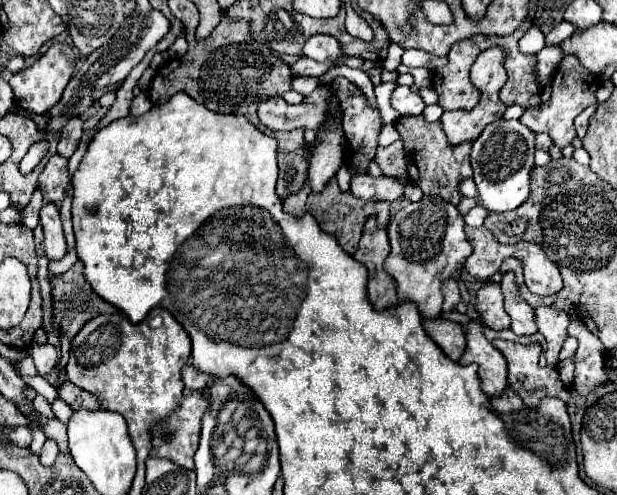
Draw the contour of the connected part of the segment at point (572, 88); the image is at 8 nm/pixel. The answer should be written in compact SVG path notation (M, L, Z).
M564 56L556 74L552 76L552 96L548 100L548 104L540 106L540 108L530 108L522 114L520 122L524 126L528 126L532 132L546 132L552 142L558 148L568 146L574 138L576 138L576 130L574 130L574 118L590 104L596 104L596 90L600 86L600 80L584 70L584 66L580 66L580 62L576 62L576 58L572 56Z

